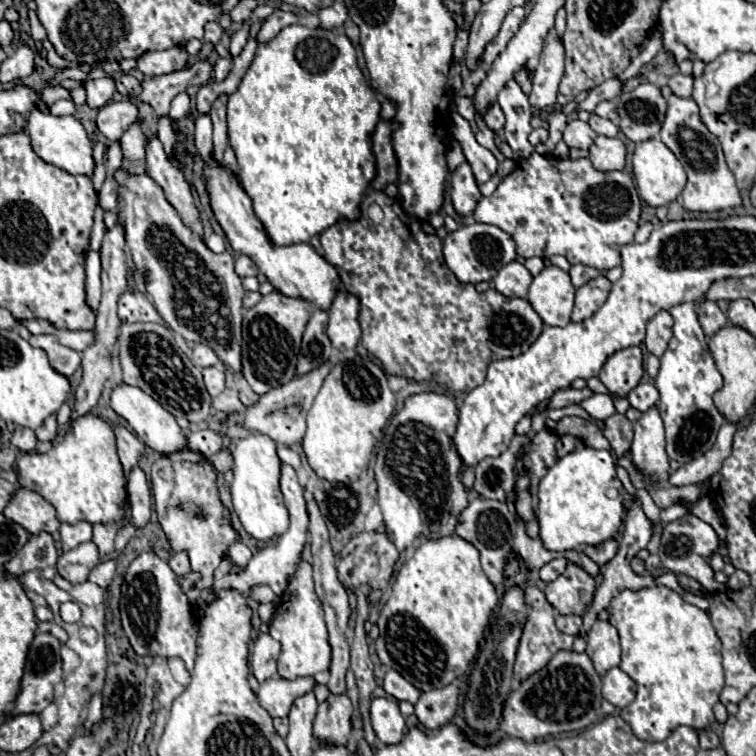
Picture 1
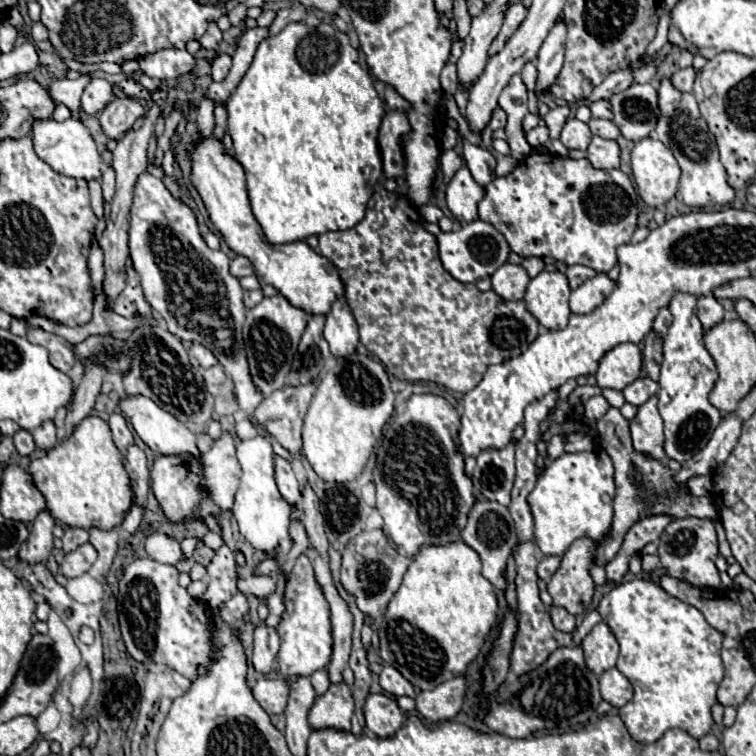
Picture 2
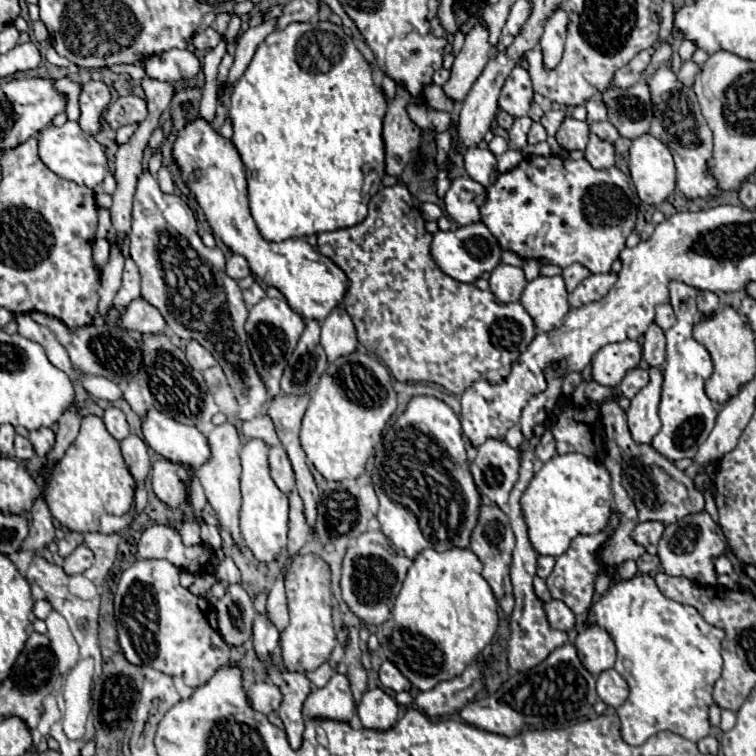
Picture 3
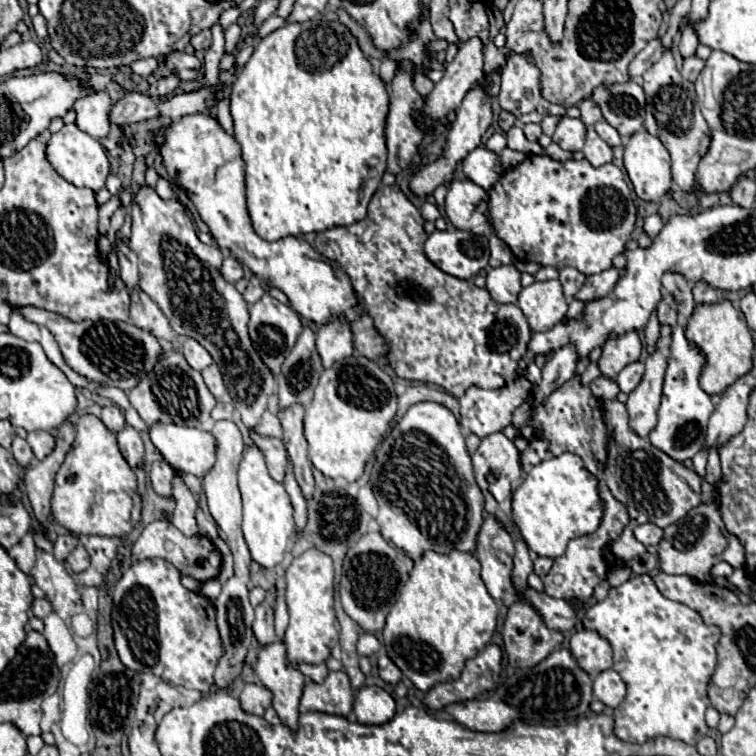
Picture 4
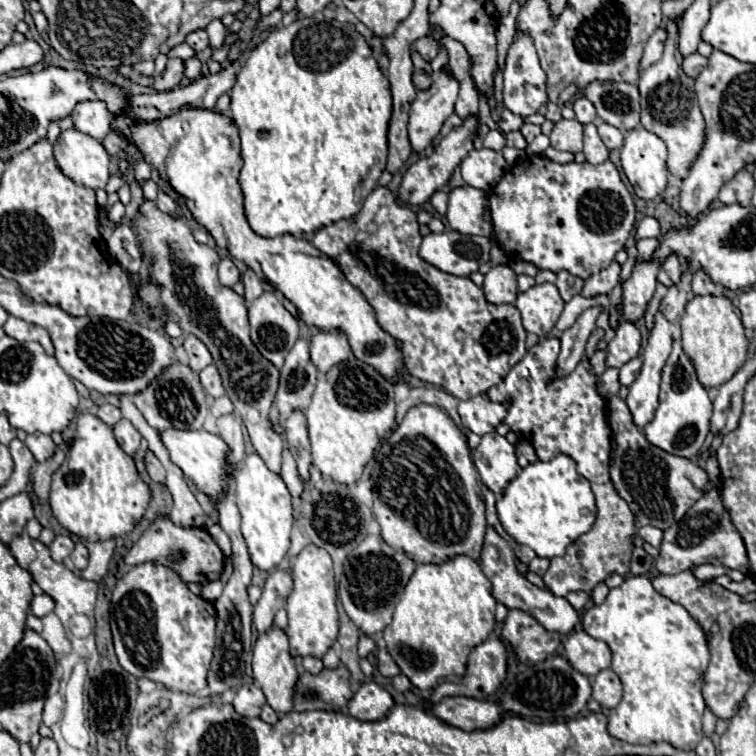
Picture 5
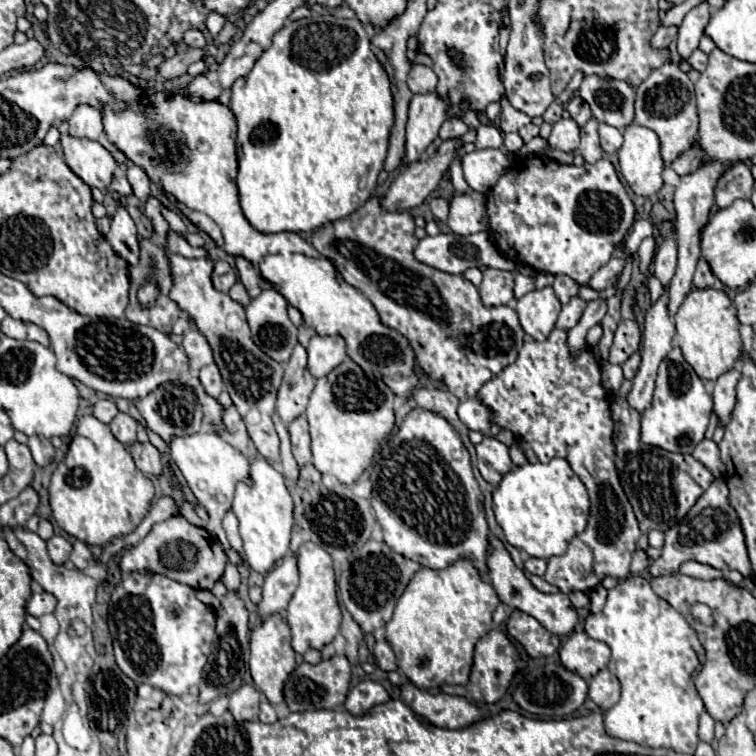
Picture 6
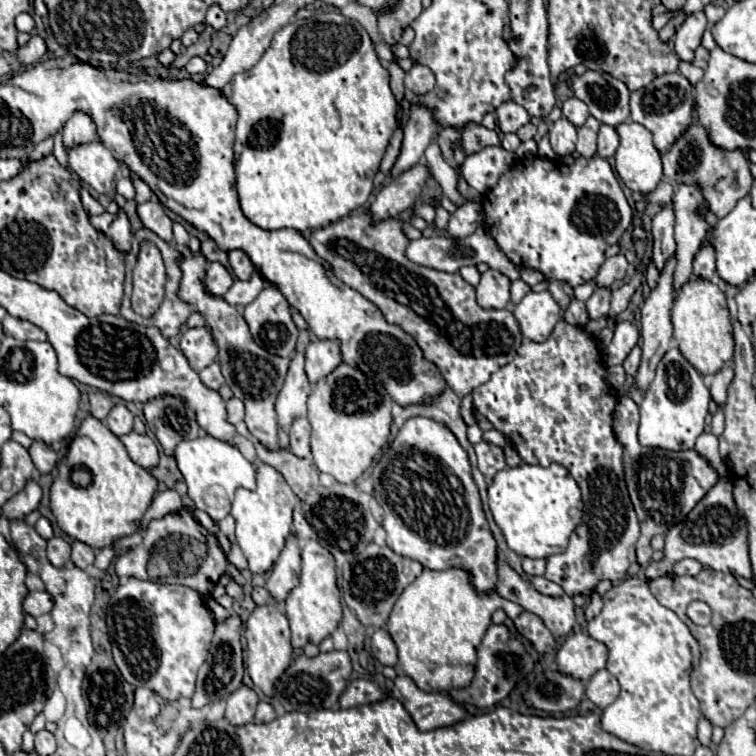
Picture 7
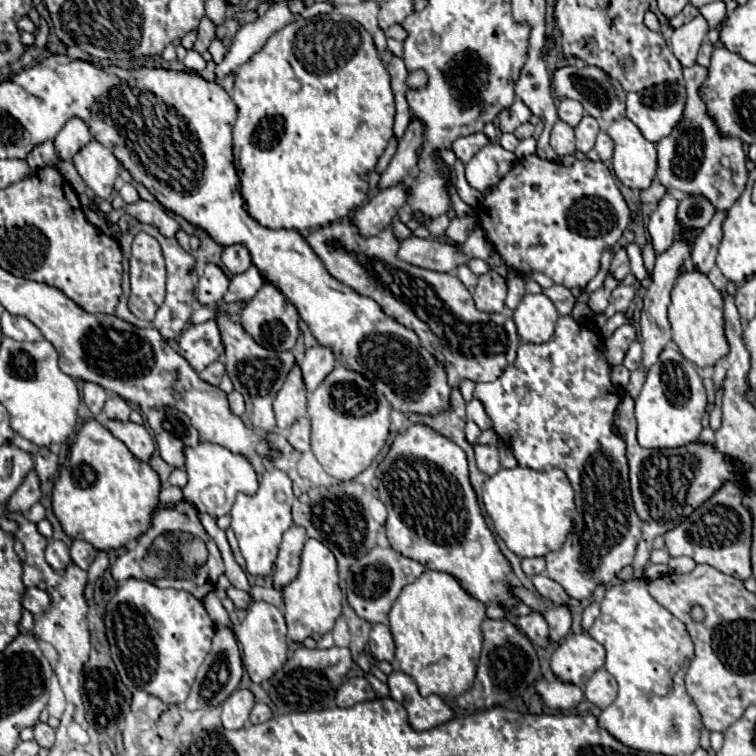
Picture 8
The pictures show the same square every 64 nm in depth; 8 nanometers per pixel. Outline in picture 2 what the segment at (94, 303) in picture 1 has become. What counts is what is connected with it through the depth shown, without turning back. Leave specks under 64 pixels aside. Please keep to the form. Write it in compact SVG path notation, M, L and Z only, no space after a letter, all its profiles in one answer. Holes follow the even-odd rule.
M92 248L90 250L90 258L88 258L88 270L90 270L90 278L92 278L92 292L94 296L98 296L102 292L102 280L104 280L104 266L102 266L102 250L100 248Z

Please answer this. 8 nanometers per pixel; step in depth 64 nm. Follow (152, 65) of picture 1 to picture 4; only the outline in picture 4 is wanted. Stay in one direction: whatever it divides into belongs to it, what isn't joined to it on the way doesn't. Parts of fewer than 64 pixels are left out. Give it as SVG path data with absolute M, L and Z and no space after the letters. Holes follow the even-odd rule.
M170 52L164 62L158 64L158 68L154 70L156 78L166 78L166 76L178 76L180 80L194 80L200 72L202 64L194 54L186 54L186 52Z

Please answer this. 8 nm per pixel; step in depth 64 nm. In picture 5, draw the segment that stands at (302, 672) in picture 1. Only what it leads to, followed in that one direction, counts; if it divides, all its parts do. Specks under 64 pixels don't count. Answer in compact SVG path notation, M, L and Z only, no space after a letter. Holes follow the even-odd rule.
M306 546L296 558L292 566L292 592L286 598L288 612L288 640L292 656L314 656L322 658L328 648L338 638L338 612L336 612L336 582L332 570L332 558L326 550L318 546Z

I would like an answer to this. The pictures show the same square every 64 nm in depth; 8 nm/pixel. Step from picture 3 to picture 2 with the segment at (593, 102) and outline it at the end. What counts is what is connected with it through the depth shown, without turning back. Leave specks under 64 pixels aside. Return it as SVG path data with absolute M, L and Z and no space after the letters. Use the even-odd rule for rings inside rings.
M608 100L594 102L594 104L590 106L590 110L592 110L592 116L594 116L594 118L608 118L608 120L614 118L614 116L612 116L612 106L610 106Z

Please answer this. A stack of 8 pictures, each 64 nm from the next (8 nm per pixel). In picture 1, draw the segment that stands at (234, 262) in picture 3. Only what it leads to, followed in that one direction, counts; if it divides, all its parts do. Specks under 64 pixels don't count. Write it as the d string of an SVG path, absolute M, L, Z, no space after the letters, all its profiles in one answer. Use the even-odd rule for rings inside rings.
M238 256L238 260L236 260L236 274L240 278L244 278L244 276L258 276L258 266L248 256Z

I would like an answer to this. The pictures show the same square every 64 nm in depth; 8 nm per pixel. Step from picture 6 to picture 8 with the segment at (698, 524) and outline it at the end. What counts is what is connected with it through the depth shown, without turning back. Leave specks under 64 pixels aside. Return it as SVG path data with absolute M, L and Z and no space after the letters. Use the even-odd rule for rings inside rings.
M724 482L714 494L712 498L708 498L702 506L698 506L684 522L680 522L676 528L672 528L670 532L664 534L666 538L666 550L670 556L690 556L692 560L696 560L698 564L710 564L712 568L724 572L724 574L732 574L740 580L746 580L752 576L752 568L750 568L750 542L752 542L752 518L748 514L748 510L742 506L740 498L742 498L744 490L740 482ZM648 564L648 566L644 568L644 578L648 578L648 580L652 580L652 578L658 578L668 573L669 568L667 565Z

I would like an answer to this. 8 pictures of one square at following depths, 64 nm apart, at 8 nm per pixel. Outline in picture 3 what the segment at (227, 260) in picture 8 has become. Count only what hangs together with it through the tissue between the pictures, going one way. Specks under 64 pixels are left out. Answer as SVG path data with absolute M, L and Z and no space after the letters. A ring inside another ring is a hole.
M252 284L252 288L248 288L248 290L244 290L244 302L246 302L246 306L250 308L250 306L254 306L254 304L258 304L262 298L264 298L266 294L264 294L264 290L262 290L262 286L260 284Z

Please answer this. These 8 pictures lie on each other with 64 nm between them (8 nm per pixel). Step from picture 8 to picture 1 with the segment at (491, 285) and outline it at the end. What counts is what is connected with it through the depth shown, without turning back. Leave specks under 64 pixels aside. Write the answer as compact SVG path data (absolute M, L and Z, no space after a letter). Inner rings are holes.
M510 262L506 264L500 274L494 278L494 286L498 292L502 292L508 298L526 298L528 296L528 288L532 284L532 274L528 272L528 268L520 262Z

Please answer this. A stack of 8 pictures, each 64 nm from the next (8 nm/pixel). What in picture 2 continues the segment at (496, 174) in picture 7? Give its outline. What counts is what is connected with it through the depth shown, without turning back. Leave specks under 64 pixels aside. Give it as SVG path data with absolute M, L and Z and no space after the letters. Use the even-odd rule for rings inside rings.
M464 138L464 150L462 150L462 156L466 160L466 166L470 168L474 180L480 184L480 186L486 186L494 180L494 168L496 168L496 158L486 150L486 148L480 148L472 142L468 142Z

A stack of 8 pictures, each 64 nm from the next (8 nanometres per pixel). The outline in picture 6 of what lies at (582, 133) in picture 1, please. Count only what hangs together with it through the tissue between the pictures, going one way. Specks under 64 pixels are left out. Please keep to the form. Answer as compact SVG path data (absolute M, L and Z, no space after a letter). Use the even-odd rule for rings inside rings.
M558 120L552 126L552 134L548 138L550 148L564 150L564 152L576 152L580 146L580 126L574 120Z

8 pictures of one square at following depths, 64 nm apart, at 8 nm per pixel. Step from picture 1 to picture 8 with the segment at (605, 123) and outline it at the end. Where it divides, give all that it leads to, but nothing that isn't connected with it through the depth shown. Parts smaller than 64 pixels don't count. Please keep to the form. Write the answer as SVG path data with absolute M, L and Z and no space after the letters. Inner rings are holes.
M600 130L596 146L588 154L576 154L576 156L578 158L590 158L590 160L608 162L612 158L612 152L614 152L614 140L610 138L610 134L606 130Z

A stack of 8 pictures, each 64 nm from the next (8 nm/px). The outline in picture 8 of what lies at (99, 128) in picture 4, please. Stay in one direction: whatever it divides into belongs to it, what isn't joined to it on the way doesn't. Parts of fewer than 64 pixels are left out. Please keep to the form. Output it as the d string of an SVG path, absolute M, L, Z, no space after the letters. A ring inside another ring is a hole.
M72 118L54 138L54 146L64 160L72 160L72 154L76 154L76 150L86 146L90 140L92 134L88 130L88 124L82 118Z

